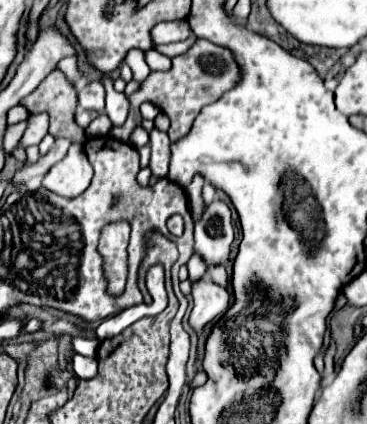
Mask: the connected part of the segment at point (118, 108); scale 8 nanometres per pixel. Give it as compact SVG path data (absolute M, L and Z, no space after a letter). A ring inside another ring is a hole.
M106 77L101 82L106 92L105 112L113 126L121 126L125 122L129 111L128 97L114 89L114 81L111 78Z

